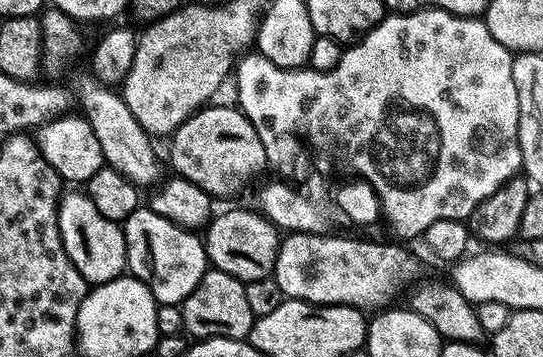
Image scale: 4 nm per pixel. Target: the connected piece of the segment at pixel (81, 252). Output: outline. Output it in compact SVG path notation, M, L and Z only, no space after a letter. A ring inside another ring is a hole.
M62 192L57 206L57 222L59 235L63 239L63 247L71 263L75 263L79 275L83 275L83 279L90 286L114 281L126 272L125 230L118 222L106 219L95 208L95 203L91 203L88 192Z

